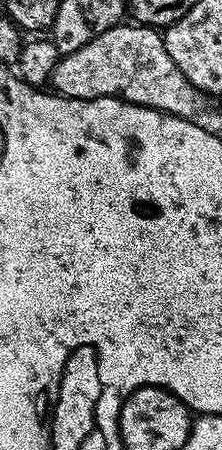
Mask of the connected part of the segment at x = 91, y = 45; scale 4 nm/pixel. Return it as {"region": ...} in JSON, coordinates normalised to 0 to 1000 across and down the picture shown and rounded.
{"region":[[[545,49],[523,60],[477,67],[477,76],[441,76],[423,93],[387,93],[369,111],[270,124],[243,147],[225,176],[225,196],[248,211],[302,213],[311,222],[419,222],[423,218],[532,218],[622,236],[689,240],[770,258],[815,258],[829,267],[883,267],[914,244],[928,216],[784,147],[784,129],[739,100],[734,78],[707,64],[662,58],[617,58],[595,49]]]}

